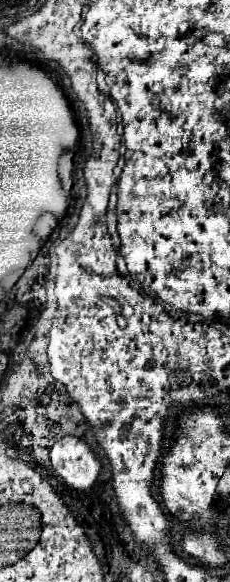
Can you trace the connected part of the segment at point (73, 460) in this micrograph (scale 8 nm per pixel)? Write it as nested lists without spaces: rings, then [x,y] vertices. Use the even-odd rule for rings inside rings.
[[[63,437],[51,447],[53,471],[73,489],[89,489],[99,471],[101,463],[89,445],[77,437]]]

